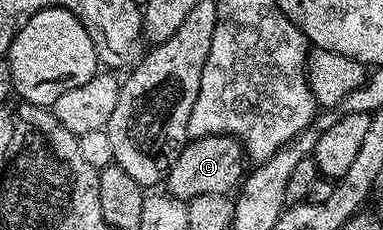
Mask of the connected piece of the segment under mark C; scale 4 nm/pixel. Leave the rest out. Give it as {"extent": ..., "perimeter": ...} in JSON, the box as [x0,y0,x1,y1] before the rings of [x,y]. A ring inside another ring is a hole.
{"extent":[166,135,246,200],"perimeter":[[[207,135],[191,140],[170,165],[166,180],[167,194],[175,199],[190,200],[203,195],[228,195],[239,188],[246,174],[246,156],[240,140],[232,135]]]}

